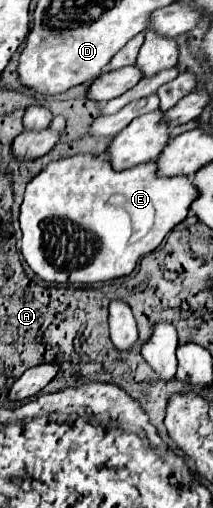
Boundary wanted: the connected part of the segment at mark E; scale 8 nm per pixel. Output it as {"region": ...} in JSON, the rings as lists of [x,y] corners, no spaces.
{"region":[[[77,154],[51,162],[27,184],[21,204],[21,254],[29,268],[49,284],[93,284],[131,274],[137,260],[153,252],[163,238],[185,220],[189,206],[197,196],[197,190],[187,176],[165,178],[157,176],[155,170],[157,166],[147,162],[115,172],[107,160],[89,154]]]}

